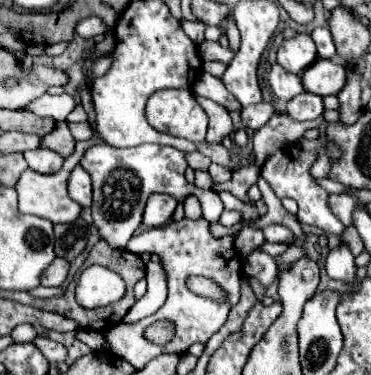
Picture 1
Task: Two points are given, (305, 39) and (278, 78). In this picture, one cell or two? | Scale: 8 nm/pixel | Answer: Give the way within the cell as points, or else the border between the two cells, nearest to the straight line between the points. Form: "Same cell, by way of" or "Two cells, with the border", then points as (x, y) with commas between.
Two cells, with the border (277, 63), (279, 63), (285, 70), (287, 70), (287, 72), (292, 72), (293, 74), (301, 75)

